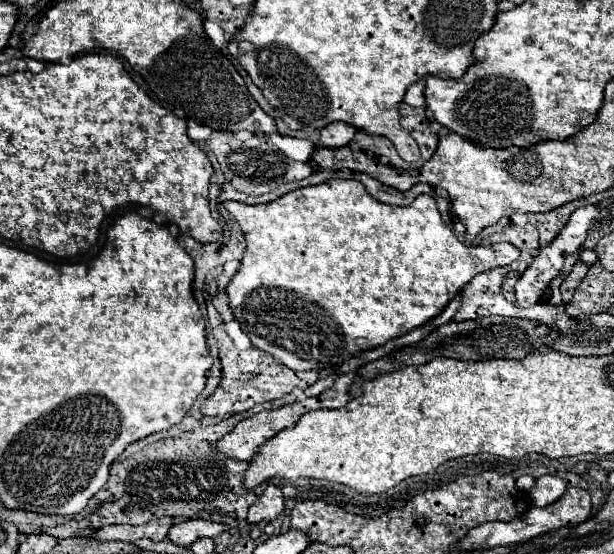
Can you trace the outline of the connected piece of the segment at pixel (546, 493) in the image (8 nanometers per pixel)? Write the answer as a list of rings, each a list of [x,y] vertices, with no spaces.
[[[544,475],[538,477],[534,487],[530,489],[530,497],[532,503],[538,507],[546,507],[550,503],[554,503],[556,499],[560,499],[560,495],[564,495],[566,491],[566,483],[558,477],[558,475]]]

